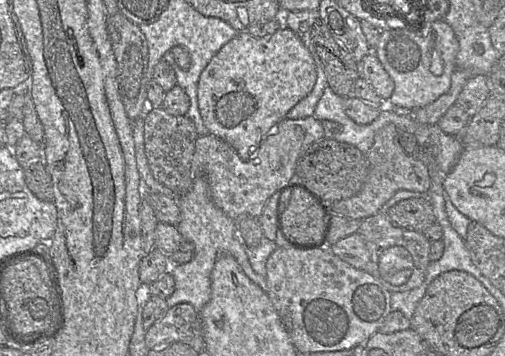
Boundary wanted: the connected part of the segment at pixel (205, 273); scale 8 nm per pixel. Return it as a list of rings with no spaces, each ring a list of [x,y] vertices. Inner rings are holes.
[[[197,174],[191,189],[183,195],[172,194],[180,207],[180,221],[177,229],[184,240],[193,243],[194,257],[187,263],[174,266],[172,272],[175,280],[174,292],[166,298],[170,307],[178,303],[189,303],[200,311],[211,296],[211,272],[220,254],[231,254],[244,273],[268,294],[266,278],[257,274],[251,267],[245,251],[245,245],[239,238],[237,222],[218,208],[211,199],[205,174]]]

